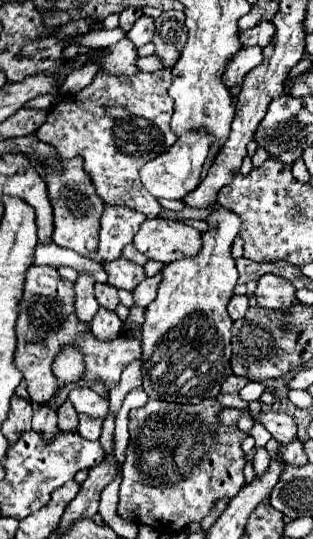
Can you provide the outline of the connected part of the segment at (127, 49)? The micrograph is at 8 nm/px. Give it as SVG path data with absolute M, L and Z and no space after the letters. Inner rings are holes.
M128 38L120 40L118 44L108 48L106 56L94 58L100 62L100 70L106 74L138 74L138 68L134 64L136 60L136 46L132 46L132 42Z

